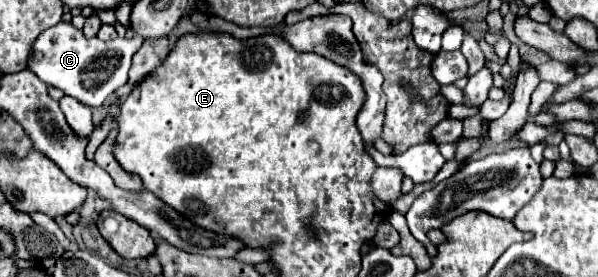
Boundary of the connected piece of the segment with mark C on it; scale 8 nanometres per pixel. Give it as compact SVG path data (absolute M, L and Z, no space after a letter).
M60 22L38 36L38 40L34 42L34 52L30 54L28 68L42 82L60 88L66 96L72 96L86 106L100 106L110 94L114 94L116 88L126 84L130 60L144 42L146 40L142 36L116 38L108 42L102 42L98 38L86 40L82 30L74 28L72 24Z

